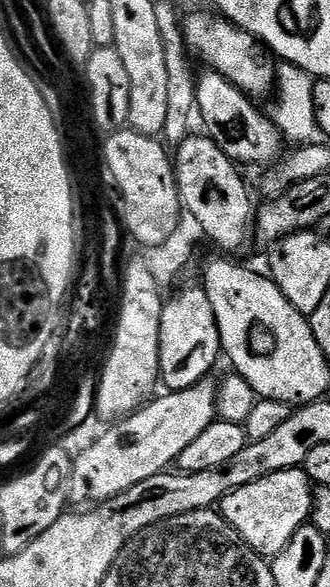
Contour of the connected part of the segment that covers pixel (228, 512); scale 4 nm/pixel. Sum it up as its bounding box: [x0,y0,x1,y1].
[220,467,314,559]

